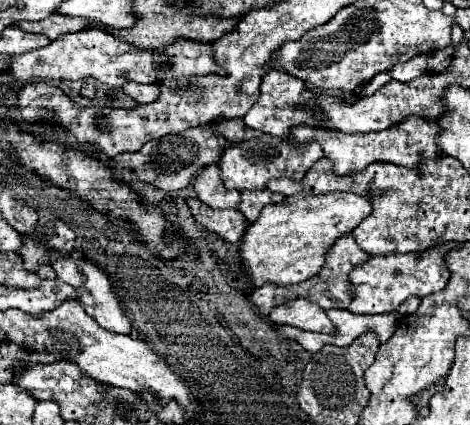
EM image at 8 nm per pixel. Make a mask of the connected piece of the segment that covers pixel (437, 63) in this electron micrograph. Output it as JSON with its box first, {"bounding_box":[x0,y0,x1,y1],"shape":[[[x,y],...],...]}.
{"bounding_box":[428,46,452,72],"shape":[[[448,46],[444,50],[436,50],[436,54],[428,60],[428,68],[432,72],[442,72],[450,66],[450,62],[452,62],[452,46]]]}

